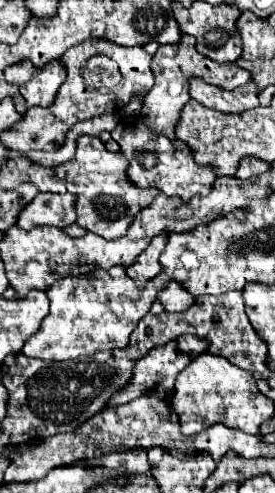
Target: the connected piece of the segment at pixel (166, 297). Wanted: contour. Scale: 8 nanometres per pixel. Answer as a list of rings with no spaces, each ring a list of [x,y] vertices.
[[[167,280],[157,294],[157,300],[163,304],[167,312],[185,312],[195,298],[177,280]]]

